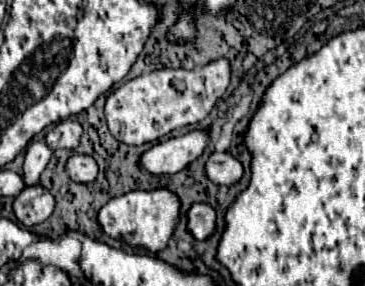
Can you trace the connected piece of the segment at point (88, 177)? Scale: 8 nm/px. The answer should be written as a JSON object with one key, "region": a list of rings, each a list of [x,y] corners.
{"region":[[[71,156],[67,172],[73,182],[90,183],[97,178],[97,162],[91,156]]]}

